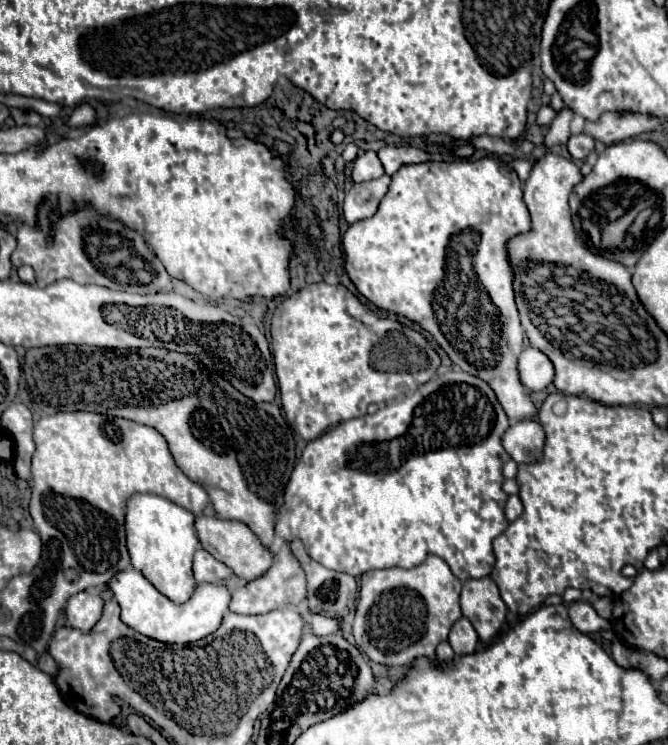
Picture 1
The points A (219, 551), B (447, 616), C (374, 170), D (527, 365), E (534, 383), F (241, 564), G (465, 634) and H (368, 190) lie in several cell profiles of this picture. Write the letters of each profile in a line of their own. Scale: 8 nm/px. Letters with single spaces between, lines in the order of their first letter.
A F
B
C
D E
G
H

